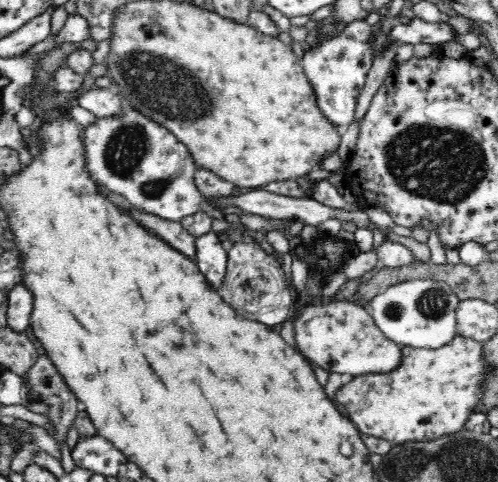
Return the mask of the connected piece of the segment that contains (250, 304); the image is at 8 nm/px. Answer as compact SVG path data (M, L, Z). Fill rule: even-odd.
M244 234L242 238L240 238L239 242L236 242L232 244L231 248L227 250L227 268L226 268L226 274L223 280L223 285L221 286L219 293L220 296L230 305L232 308L235 308L235 311L240 314L243 318L246 318L247 320L252 320L254 322L258 322L264 325L267 325L268 327L272 327L274 325L280 325L283 324L286 321L286 318L290 316L290 308L292 308L294 301L294 296L292 296L292 290L290 290L290 285L288 285L288 280L286 280L286 272L284 272L284 268L282 268L282 264L278 262L277 258L275 256L272 256L268 254L269 252L266 251L262 245L258 244L256 242L256 238L252 238L250 235Z

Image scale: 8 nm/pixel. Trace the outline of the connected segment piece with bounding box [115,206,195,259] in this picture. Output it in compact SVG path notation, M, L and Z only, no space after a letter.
M118 207L117 212L121 212L128 216L133 222L136 222L146 232L154 235L154 237L162 240L167 246L173 250L180 252L188 259L193 258L195 254L195 242L193 236L181 226L180 221L163 220L160 216L150 215L144 210L138 208L124 208L122 210Z

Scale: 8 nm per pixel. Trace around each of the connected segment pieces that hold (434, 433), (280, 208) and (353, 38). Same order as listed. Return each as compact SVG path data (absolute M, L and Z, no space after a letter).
M455 335L448 344L443 344L440 348L412 348L402 347L400 345L400 364L398 368L392 368L390 372L368 372L366 374L347 377L342 381L342 385L335 391L334 398L338 404L342 404L348 412L347 416L354 420L358 430L364 435L373 436L376 438L383 438L384 440L392 440L396 445L402 443L418 443L428 440L434 440L446 433L454 433L461 429L463 423L470 414L470 406L474 404L475 393L478 392L478 380L482 377L482 343L474 339L462 338Z
M239 189L238 193L230 195L219 195L208 197L201 192L203 199L212 206L212 208L223 212L225 208L233 207L233 209L239 210L242 214L258 214L267 218L289 218L296 217L300 219L305 225L312 225L318 227L322 223L332 222L333 220L340 220L341 223L354 223L356 227L370 230L370 232L380 232L383 238L385 236L392 236L394 230L388 228L388 226L378 226L374 222L370 221L366 210L344 210L342 208L336 208L327 206L313 200L312 198L292 198L292 196L280 196L280 194L272 194L272 192L266 192L263 189Z
M365 19L347 23L338 36L323 40L318 44L312 42L311 49L305 51L302 66L314 89L316 104L326 116L326 120L337 127L340 135L346 132L348 126L354 122L356 99L360 89L364 86L366 74L372 66L370 59L370 38L372 33Z

